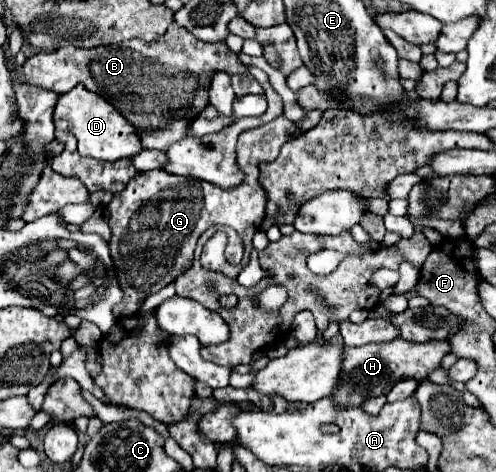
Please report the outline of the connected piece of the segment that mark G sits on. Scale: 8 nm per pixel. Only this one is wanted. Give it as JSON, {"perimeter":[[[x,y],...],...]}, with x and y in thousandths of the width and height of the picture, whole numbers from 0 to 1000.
{"perimeter":[[[565,246],[524,271],[492,275],[480,288],[476,343],[492,369],[488,390],[448,403],[431,390],[395,377],[351,373],[331,360],[302,360],[274,369],[246,407],[238,407],[218,432],[222,445],[222,542],[230,555],[238,602],[250,619],[242,644],[230,648],[234,674],[270,669],[282,640],[335,602],[347,602],[367,576],[375,576],[391,547],[399,504],[431,475],[468,475],[492,513],[492,530],[508,530],[508,500],[536,462],[536,407],[520,390],[524,347],[560,335],[569,305],[593,280],[593,258]]]}

